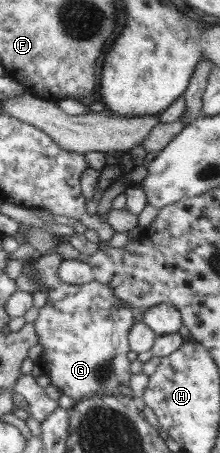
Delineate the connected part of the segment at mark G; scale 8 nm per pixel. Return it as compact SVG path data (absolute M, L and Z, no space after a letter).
M56 251L32 259L21 259L24 269L39 282L41 290L47 292L46 304L39 308L38 318L33 322L39 343L43 347L41 358L37 361L49 377L51 385L55 385L63 395L69 395L77 401L90 396L117 394L119 387L129 386L131 379L130 362L127 353L130 351L128 333L135 323L133 309L122 299L115 297L111 287L93 280L83 285L63 283L57 275L57 268L62 257Z

